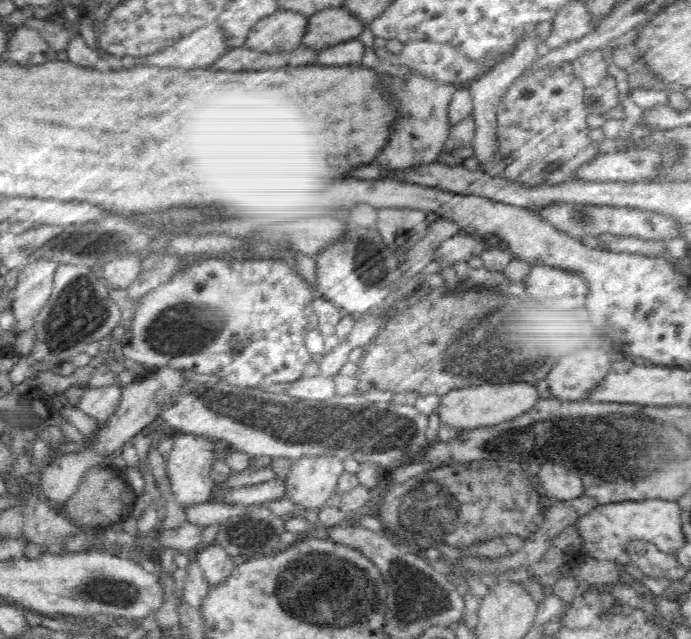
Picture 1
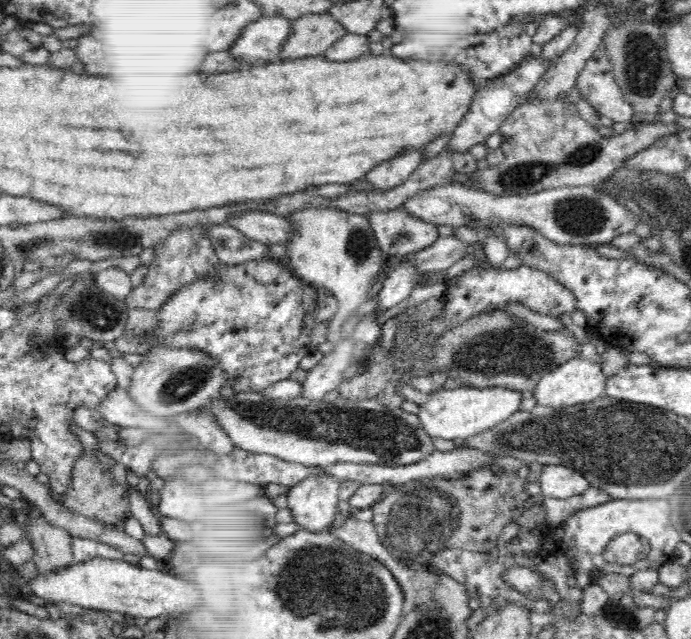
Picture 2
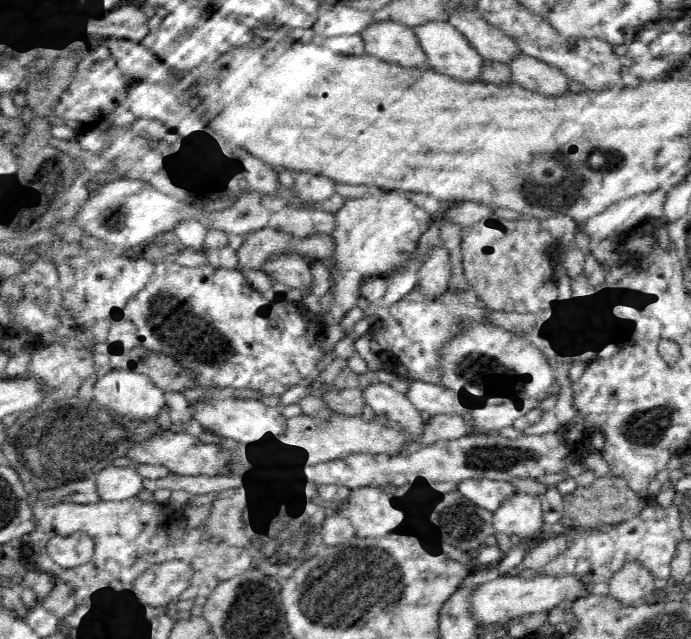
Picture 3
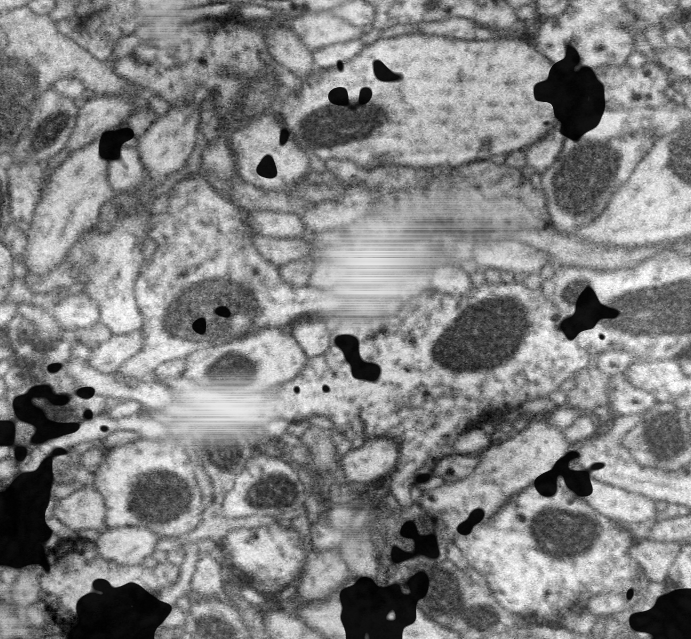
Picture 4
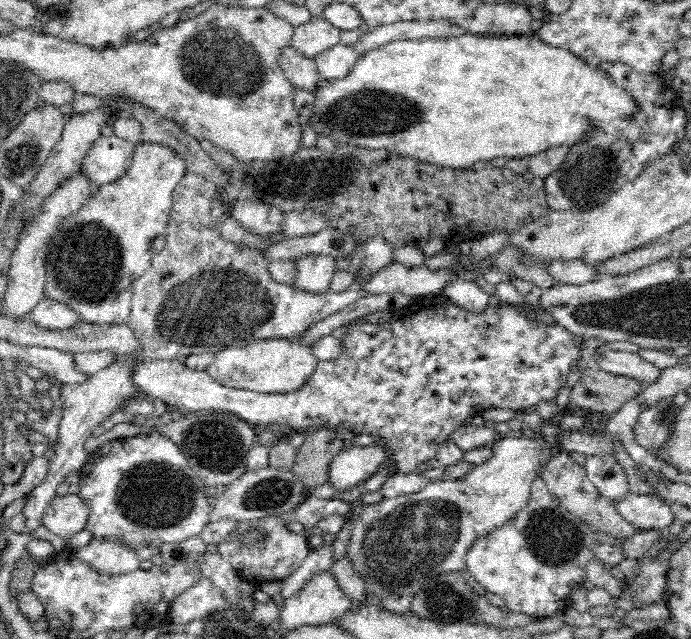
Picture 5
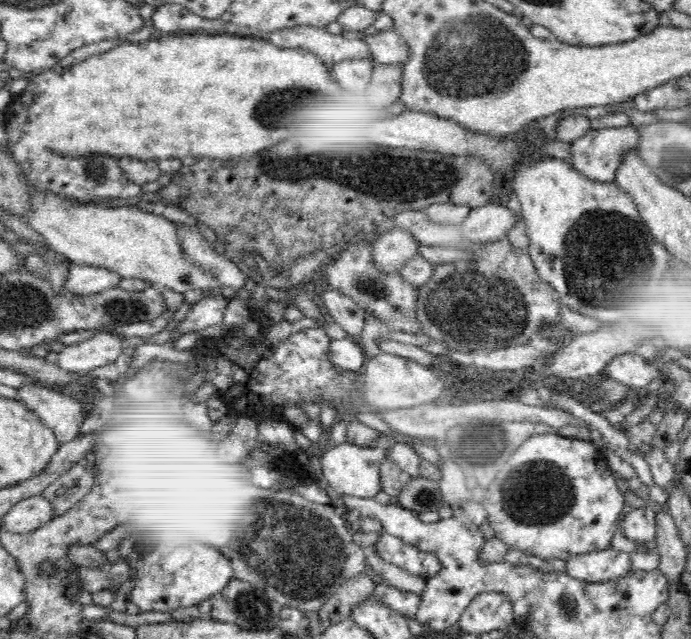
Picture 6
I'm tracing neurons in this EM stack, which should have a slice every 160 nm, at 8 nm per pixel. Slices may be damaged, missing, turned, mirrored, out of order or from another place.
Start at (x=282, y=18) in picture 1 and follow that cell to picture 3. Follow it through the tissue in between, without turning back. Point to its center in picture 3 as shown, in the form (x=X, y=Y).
(x=446, y=51)

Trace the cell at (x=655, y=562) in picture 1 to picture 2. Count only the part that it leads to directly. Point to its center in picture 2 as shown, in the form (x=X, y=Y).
(x=628, y=549)

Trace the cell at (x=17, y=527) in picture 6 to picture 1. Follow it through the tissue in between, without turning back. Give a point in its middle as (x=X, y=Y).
(x=560, y=483)

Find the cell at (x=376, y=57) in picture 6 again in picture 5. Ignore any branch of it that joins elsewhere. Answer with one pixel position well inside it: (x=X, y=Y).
(x=311, y=39)

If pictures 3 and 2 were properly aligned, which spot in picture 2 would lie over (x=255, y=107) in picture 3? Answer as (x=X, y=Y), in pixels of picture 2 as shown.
(x=435, y=107)

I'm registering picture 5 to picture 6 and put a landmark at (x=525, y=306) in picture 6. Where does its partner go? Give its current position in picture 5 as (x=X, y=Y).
(x=165, y=306)

